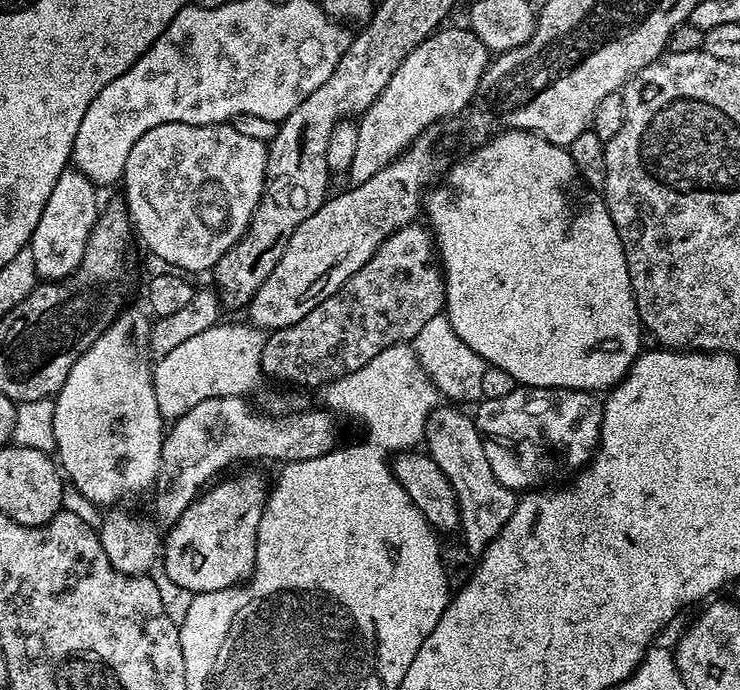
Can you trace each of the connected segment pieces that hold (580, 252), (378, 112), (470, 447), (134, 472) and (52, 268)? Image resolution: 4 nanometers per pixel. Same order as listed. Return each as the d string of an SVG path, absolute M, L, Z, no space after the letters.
M509 128L503 132L497 132L495 136L484 141L483 144L473 147L469 156L464 156L460 161L453 163L446 173L446 181L435 185L427 193L426 199L422 204L422 212L426 219L427 227L430 229L432 238L436 242L436 251L440 258L440 266L444 270L444 312L447 315L450 326L454 328L454 334L458 334L458 338L462 338L462 342L466 342L466 346L470 346L470 350L474 350L474 354L478 354L484 359L485 365L497 368L498 370L506 370L506 374L510 374L516 379L517 385L527 386L529 388L569 388L570 390L578 390L579 392L591 392L593 394L604 394L616 387L620 383L621 378L630 370L630 366L640 357L642 345L640 345L640 336L642 337L642 325L640 316L636 312L636 298L632 294L630 286L630 274L626 266L626 254L622 250L622 242L618 238L618 230L614 226L614 222L610 218L608 208L604 204L603 195L599 191L593 190L585 184L584 179L578 174L578 170L574 166L574 158L570 158L567 147L559 144L551 144L546 142L546 138L542 138L536 132L530 132L527 128Z
M448 27L433 32L404 59L394 78L390 78L386 90L382 90L382 94L378 94L364 115L359 117L358 148L354 150L354 162L346 173L352 184L361 184L366 182L366 178L378 174L378 170L401 156L404 149L431 124L459 117L476 99L480 79L490 63L490 53L467 27Z
M456 406L436 407L425 424L423 443L428 455L438 462L438 470L442 470L450 486L454 486L464 547L469 553L479 554L488 549L490 542L498 538L502 526L510 522L518 496L511 488L502 486L498 478L494 478L494 470L490 470L490 461L486 458L484 440L476 428L476 421L464 412L467 411Z
M121 311L111 326L94 342L94 346L90 346L90 350L86 350L86 354L74 362L66 382L54 397L55 459L71 487L73 484L92 504L119 505L116 504L119 500L151 489L160 474L166 419L159 412L152 385L153 369L150 367L148 346L150 320L143 311L128 311Z
M66 170L58 178L58 182L54 182L54 190L50 190L46 206L42 206L42 218L38 218L38 226L34 226L30 241L36 275L41 281L65 280L82 262L82 254L86 250L92 227L96 225L96 217L100 215L102 207L101 201L96 201L96 192L98 192L97 185L92 184L90 178L86 178L86 174L82 174L79 170Z

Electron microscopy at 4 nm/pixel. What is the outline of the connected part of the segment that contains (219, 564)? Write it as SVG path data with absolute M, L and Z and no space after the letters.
M256 472L223 480L213 483L192 501L167 529L162 544L163 575L193 594L235 588L247 581L256 564L258 522L262 522L269 489L266 484L264 488L264 480Z

